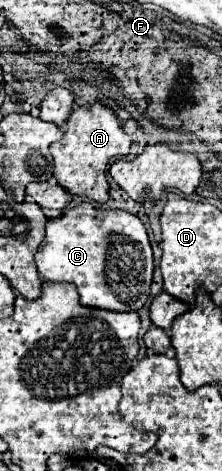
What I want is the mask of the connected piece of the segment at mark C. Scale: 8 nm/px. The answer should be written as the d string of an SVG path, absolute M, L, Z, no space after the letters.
M81 203L75 209L65 211L59 219L47 223L45 239L35 253L35 263L43 281L49 283L73 283L79 291L79 301L85 307L109 309L109 311L139 311L149 295L153 281L153 251L147 231L137 215L127 211L105 211L91 203Z

